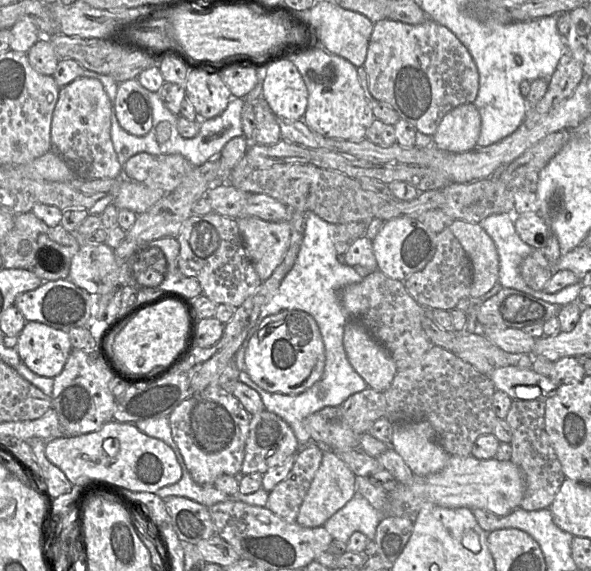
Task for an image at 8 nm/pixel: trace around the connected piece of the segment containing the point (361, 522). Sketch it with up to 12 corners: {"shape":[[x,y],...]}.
{"shape":[[356,492],[323,525],[347,543],[353,532],[374,541],[387,514]]}

